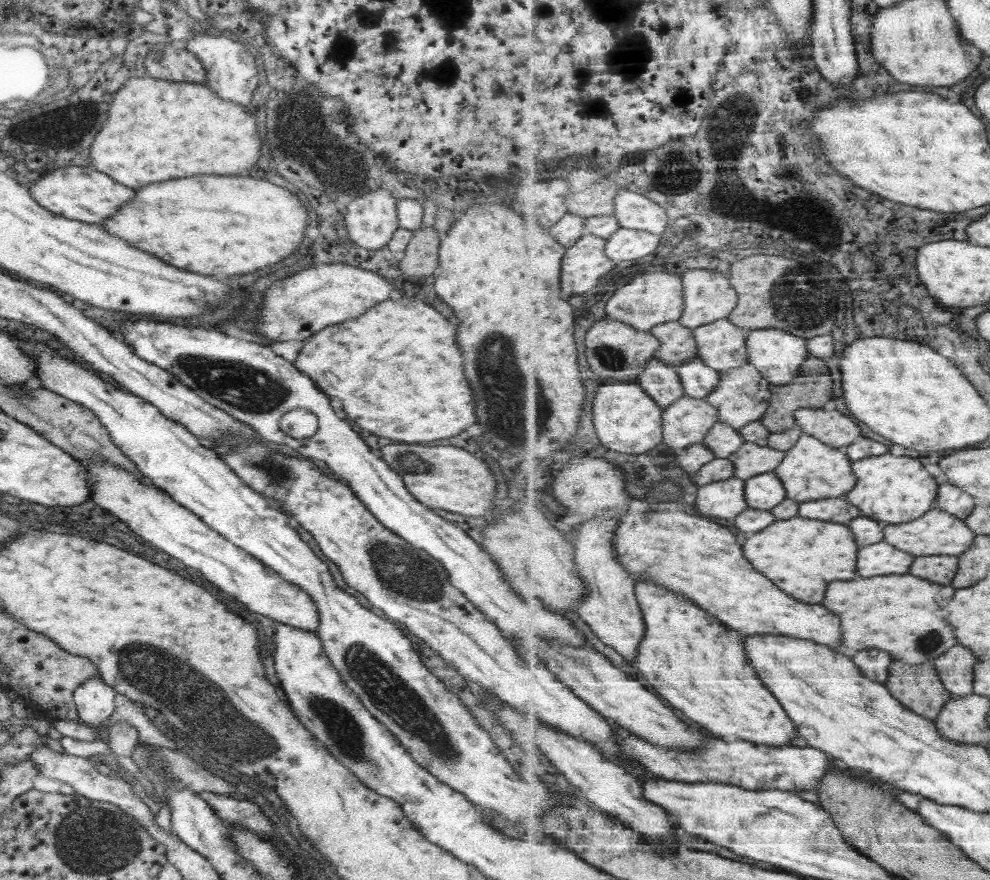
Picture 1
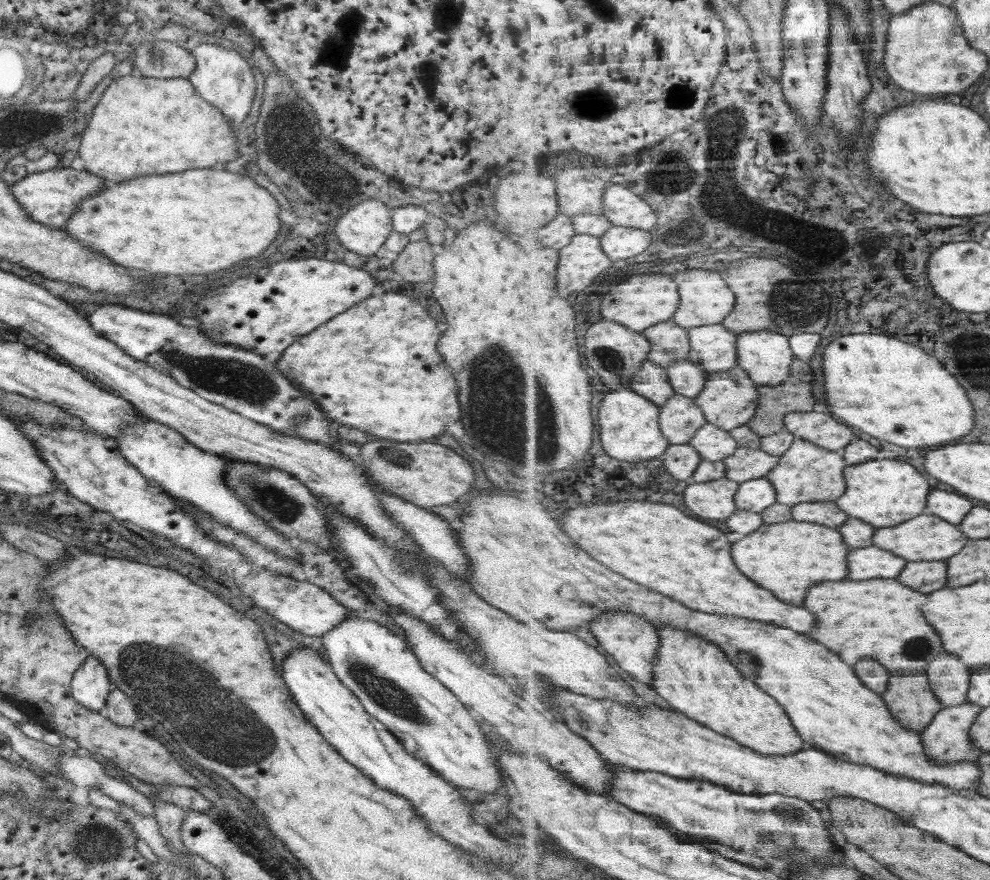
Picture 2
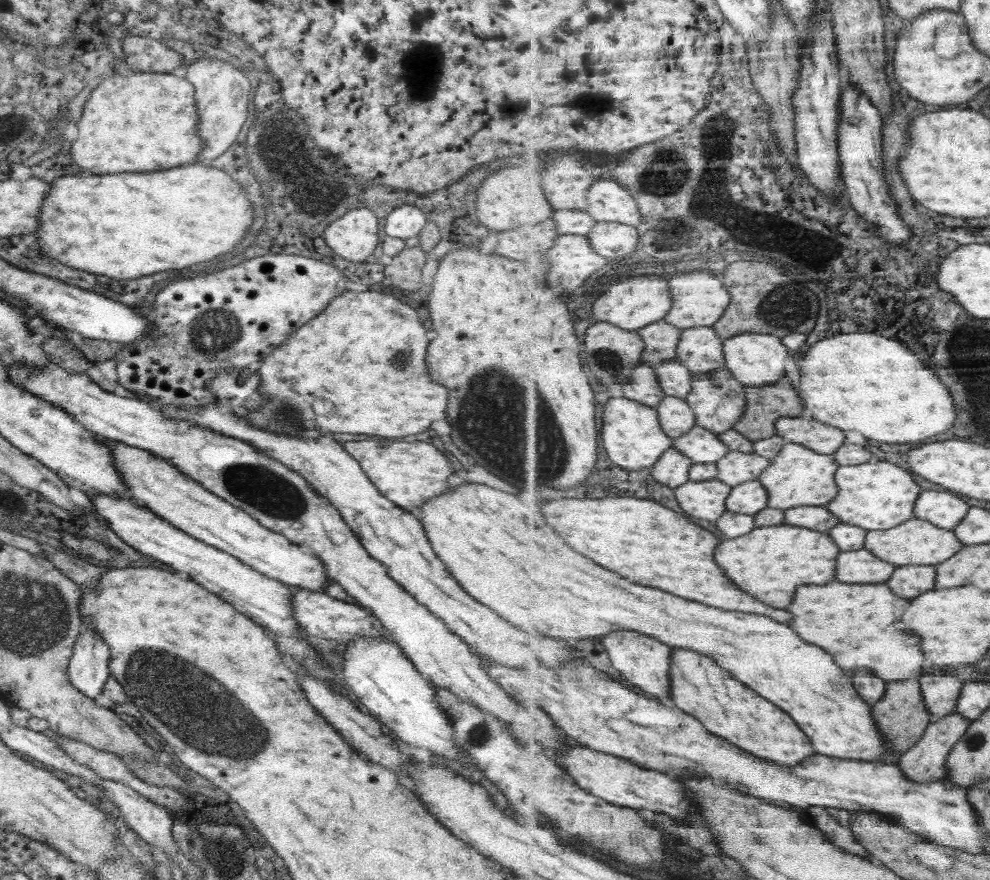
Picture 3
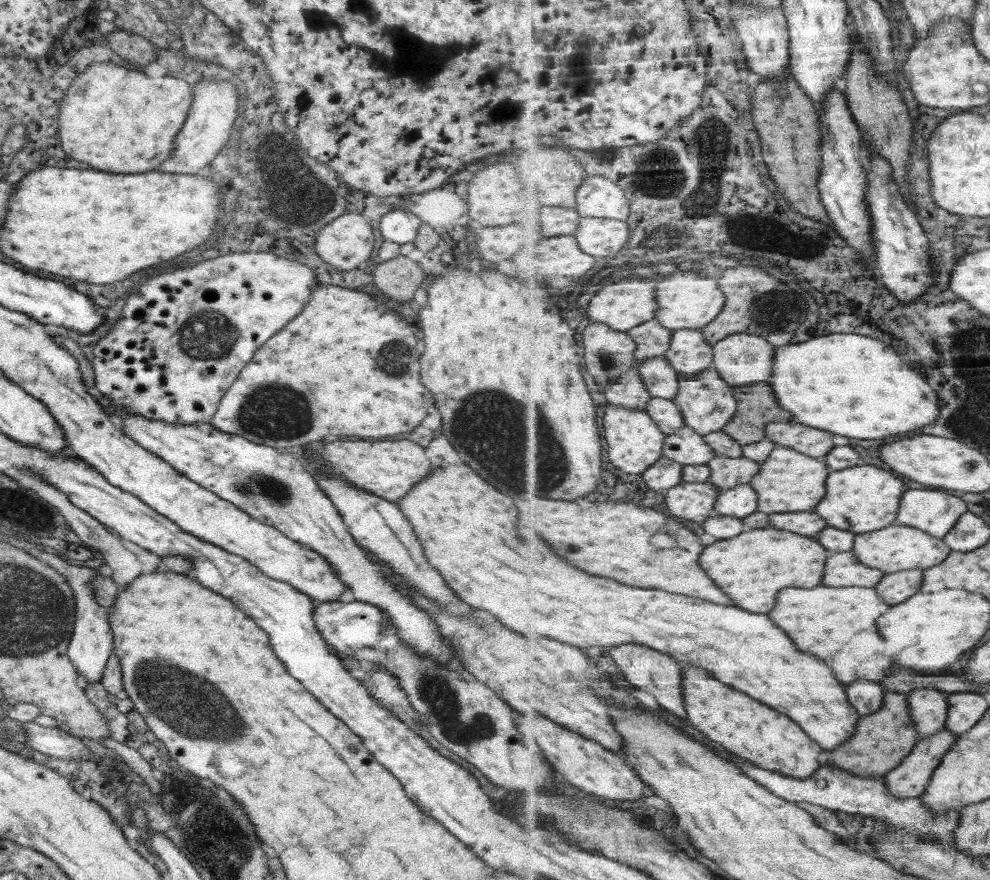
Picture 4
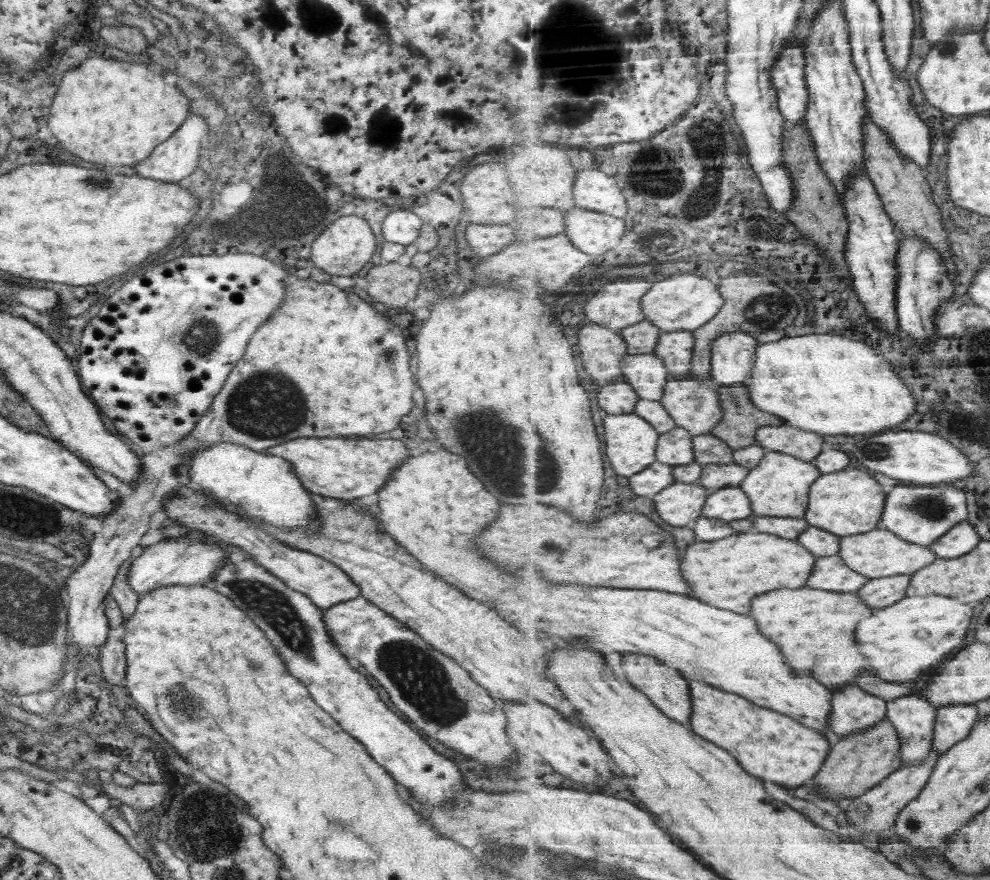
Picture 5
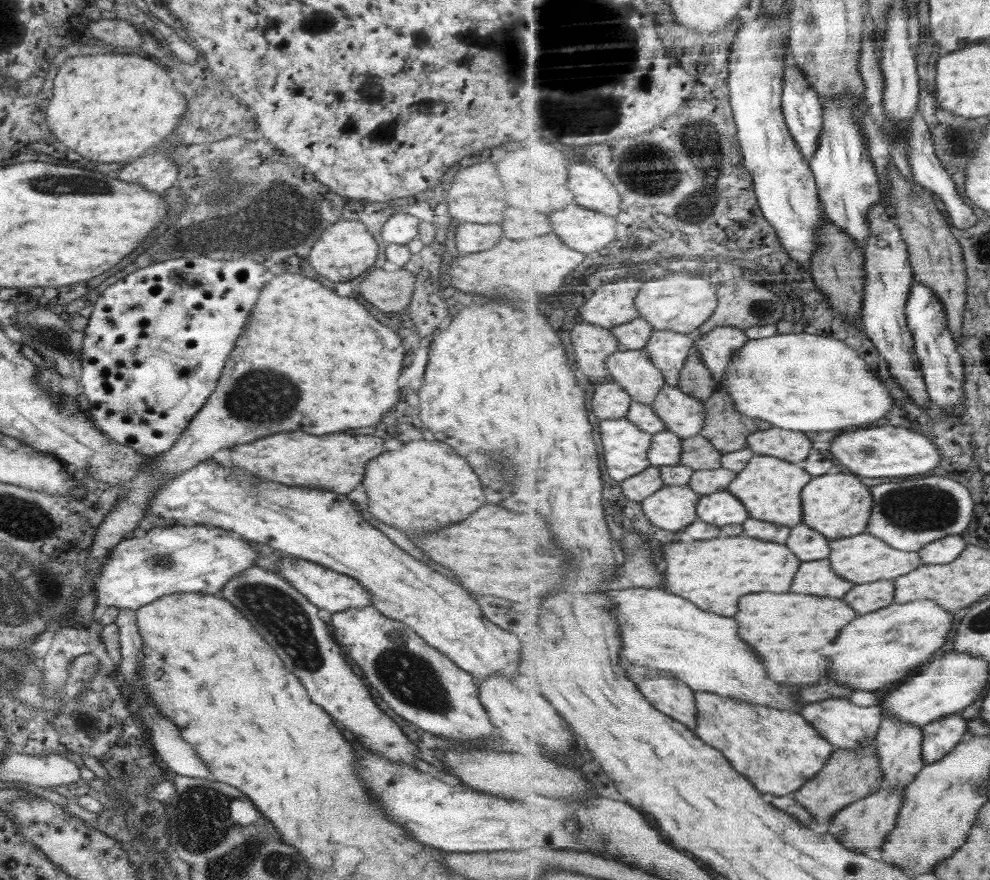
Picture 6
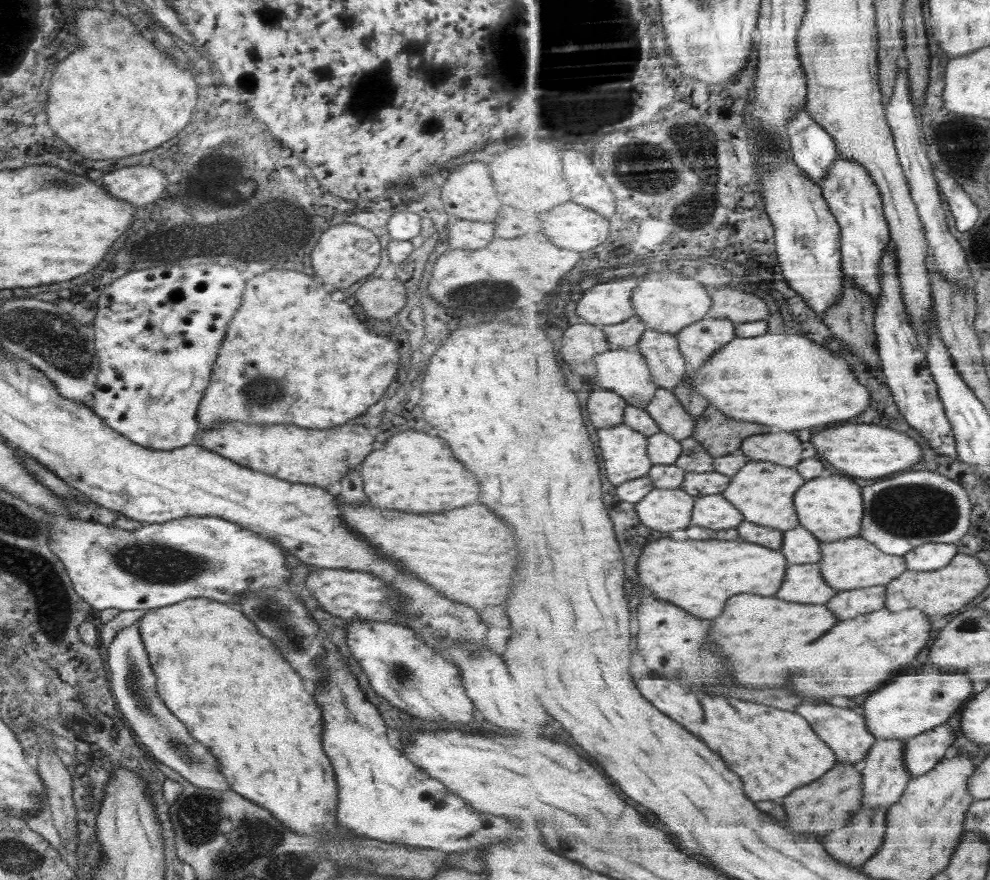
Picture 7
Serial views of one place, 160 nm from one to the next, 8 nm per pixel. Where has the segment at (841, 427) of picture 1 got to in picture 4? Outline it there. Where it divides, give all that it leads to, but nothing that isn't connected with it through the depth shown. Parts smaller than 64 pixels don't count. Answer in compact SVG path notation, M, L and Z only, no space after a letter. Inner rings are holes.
M774 422L767 426L767 438L779 446L788 446L816 458L826 458L837 447L834 432L824 432L820 428L810 428L806 424Z

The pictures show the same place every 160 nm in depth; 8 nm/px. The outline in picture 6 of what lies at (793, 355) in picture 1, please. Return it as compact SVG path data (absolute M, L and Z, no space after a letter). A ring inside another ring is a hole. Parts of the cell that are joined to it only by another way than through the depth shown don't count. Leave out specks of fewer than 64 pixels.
M739 327L716 328L708 336L698 337L694 350L698 351L715 379L723 382L733 356L751 341L744 329Z

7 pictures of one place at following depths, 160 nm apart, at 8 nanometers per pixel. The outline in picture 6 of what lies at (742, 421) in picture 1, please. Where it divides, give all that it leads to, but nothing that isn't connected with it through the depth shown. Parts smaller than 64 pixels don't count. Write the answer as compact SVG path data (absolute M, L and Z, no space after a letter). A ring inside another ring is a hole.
M667 384L658 395L653 407L656 409L658 416L666 421L667 428L684 439L700 435L707 425L708 413L705 401L684 392L679 385Z

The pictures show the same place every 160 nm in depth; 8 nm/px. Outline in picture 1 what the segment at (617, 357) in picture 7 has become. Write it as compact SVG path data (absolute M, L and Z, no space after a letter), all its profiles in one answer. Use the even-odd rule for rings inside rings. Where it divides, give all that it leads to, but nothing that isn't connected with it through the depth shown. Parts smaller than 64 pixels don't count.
M692 359L678 368L685 391L694 398L707 399L722 382L723 373L708 366L702 359Z

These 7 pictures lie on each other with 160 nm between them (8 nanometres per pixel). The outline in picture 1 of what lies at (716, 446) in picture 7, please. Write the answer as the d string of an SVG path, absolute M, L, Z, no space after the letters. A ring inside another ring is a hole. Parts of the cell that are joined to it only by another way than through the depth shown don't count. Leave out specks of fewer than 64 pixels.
M812 357L811 362L802 368L802 374L794 382L787 385L773 385L770 408L761 419L762 424L769 428L772 434L786 432L796 426L796 413L802 408L823 408L834 396L834 377L832 369L835 365L824 358Z

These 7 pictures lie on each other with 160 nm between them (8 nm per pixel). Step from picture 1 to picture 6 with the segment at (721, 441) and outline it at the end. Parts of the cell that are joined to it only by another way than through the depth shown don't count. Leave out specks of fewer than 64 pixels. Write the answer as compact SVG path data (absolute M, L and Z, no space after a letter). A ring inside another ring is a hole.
M669 429L655 434L649 456L653 466L680 465L684 454L683 440L679 434Z

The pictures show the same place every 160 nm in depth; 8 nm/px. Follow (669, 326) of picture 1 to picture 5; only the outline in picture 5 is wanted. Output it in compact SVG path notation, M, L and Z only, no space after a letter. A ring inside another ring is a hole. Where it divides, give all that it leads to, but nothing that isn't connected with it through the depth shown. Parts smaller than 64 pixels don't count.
M644 320L641 324L624 328L621 334L628 341L629 354L641 355L655 352L656 347L659 346L660 339L663 337L664 331L654 325L651 320Z

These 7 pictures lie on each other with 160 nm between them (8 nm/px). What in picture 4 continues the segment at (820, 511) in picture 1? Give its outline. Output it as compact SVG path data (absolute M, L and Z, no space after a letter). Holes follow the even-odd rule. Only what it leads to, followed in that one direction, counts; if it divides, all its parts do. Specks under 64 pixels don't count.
M815 510L804 512L785 512L771 515L770 526L780 530L788 530L803 534L804 536L817 537L825 528L829 527Z

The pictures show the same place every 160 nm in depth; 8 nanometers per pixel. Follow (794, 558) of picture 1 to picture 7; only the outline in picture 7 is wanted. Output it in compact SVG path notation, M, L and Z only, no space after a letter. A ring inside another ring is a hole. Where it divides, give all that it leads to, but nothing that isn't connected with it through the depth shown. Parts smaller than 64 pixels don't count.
M664 538L664 540L652 542L646 546L644 556L640 560L640 582L642 586L652 588L654 596L658 596L660 600L674 602L698 618L718 618L726 610L728 600L738 594L746 592L762 596L776 596L784 586L789 566L788 557L781 550L743 539L736 540L736 542L720 539L687 539L684 542L678 542L672 538Z

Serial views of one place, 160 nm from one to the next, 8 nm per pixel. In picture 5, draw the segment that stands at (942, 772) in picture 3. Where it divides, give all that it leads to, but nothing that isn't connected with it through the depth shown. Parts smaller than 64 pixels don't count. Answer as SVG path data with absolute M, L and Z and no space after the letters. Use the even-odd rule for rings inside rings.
M932 751L932 754L922 764L913 766L903 766L898 772L890 775L882 784L878 784L872 791L864 796L859 796L852 800L847 806L846 814L851 824L859 831L882 832L897 825L897 820L901 812L913 800L919 798L921 793L927 788L928 781L932 778L932 773L939 763L942 754Z

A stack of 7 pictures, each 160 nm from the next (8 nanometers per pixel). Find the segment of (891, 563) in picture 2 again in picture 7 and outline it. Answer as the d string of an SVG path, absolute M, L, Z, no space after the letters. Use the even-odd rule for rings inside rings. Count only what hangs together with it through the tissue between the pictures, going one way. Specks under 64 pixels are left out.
M821 563L797 564L788 567L784 586L776 596L802 604L828 604L839 592L825 580Z

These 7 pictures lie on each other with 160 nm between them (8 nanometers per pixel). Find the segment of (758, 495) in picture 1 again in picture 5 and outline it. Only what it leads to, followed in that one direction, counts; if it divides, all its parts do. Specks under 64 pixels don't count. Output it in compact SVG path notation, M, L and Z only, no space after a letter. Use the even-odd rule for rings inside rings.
M741 485L726 487L711 494L704 507L704 517L720 518L730 523L754 515L752 499Z

